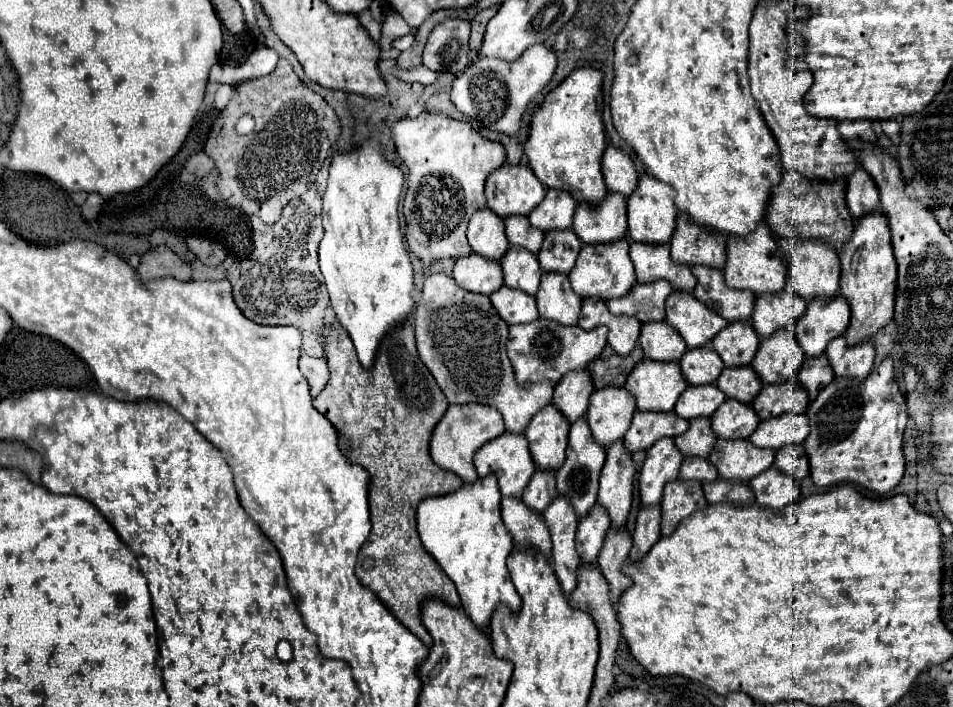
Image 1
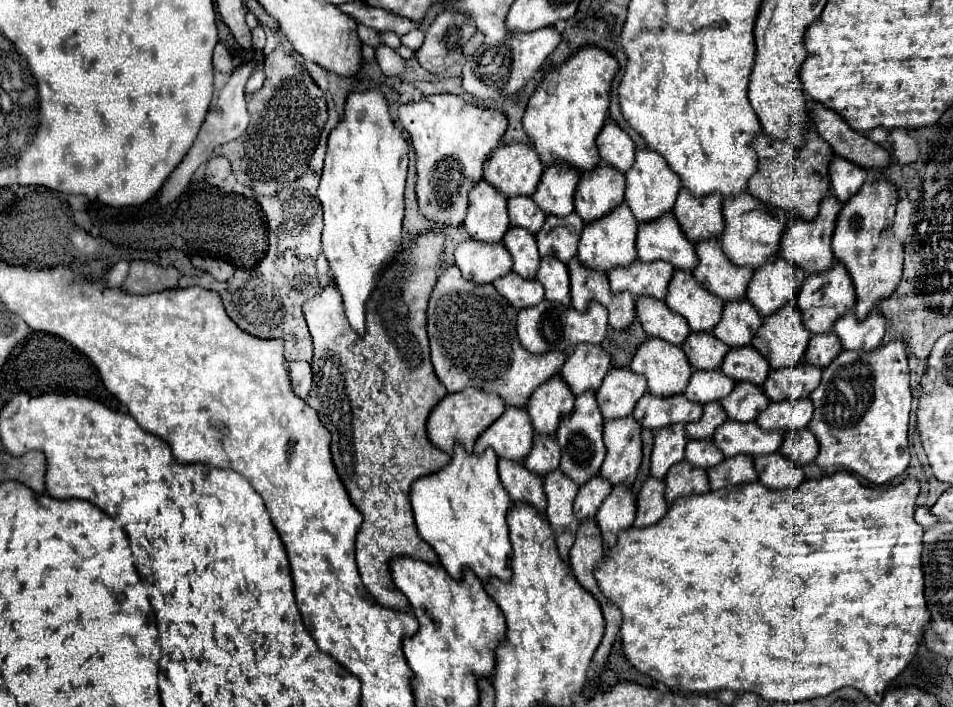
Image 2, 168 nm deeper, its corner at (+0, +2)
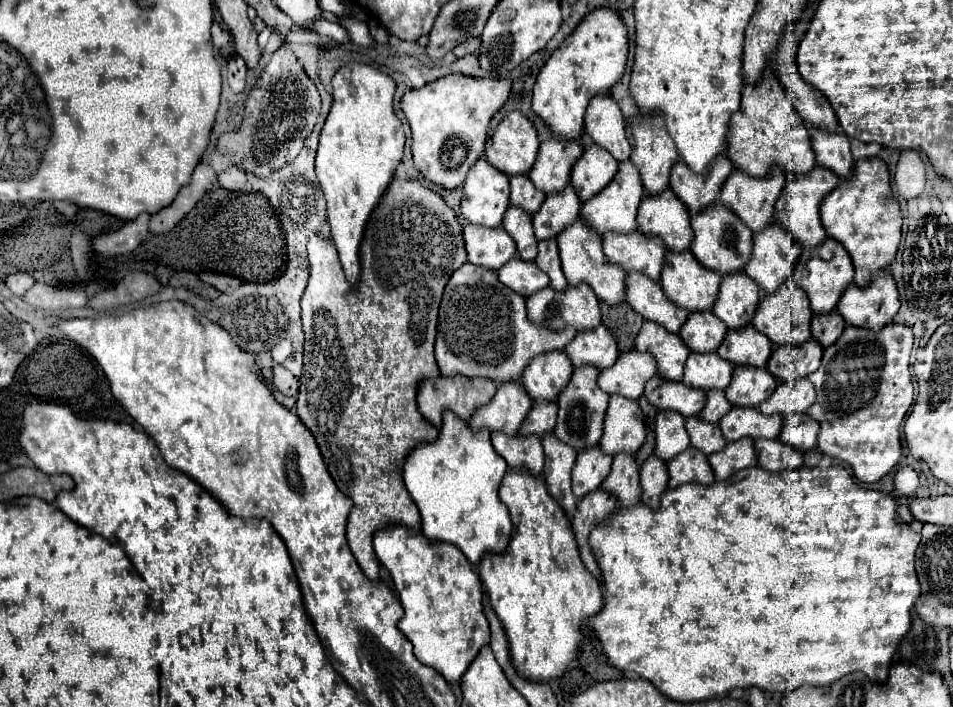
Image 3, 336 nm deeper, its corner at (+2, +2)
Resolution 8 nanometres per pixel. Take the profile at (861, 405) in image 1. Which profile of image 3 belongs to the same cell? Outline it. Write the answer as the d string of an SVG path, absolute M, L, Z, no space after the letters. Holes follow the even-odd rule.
M887 323L881 331L847 325L837 343L829 345L823 351L819 369L809 375L817 389L817 401L807 411L807 415L817 419L817 423L821 425L817 447L821 453L851 465L855 477L861 483L879 481L901 459L899 425L913 403L913 375L909 363L911 347L913 333L905 325Z

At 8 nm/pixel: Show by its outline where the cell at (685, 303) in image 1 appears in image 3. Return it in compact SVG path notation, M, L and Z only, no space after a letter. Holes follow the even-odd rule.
M667 251L665 253L665 265L661 271L661 287L665 295L679 307L687 311L711 309L719 293L719 283L721 283L721 275L717 271L709 271L707 267L699 265L699 261L695 259L691 251L681 251L681 253Z

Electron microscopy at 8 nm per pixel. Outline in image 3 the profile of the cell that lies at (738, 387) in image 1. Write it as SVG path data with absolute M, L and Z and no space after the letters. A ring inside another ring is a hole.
M741 327L737 331L727 331L725 341L717 349L717 353L731 361L733 365L755 365L765 367L767 359L773 351L773 343L769 343L767 335L759 333L755 327Z

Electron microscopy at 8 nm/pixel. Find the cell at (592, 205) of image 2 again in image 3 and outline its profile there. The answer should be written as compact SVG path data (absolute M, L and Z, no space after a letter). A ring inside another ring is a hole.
M593 143L585 147L583 155L577 159L575 167L571 169L571 185L577 191L579 199L585 201L597 195L605 185L609 185L617 175L617 169L619 161L613 159L609 151Z

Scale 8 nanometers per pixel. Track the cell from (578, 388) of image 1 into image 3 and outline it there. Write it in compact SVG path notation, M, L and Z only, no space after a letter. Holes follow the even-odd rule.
M601 323L593 331L579 331L569 347L565 347L565 353L575 367L595 365L599 369L607 369L617 361L619 349L611 331Z

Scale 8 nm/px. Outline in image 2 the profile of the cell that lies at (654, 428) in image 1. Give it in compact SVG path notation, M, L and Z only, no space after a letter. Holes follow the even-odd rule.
M645 393L633 409L633 417L641 429L649 431L657 431L675 423L695 423L701 413L703 407L699 407L699 403L687 403L683 395L677 395L677 399L655 399L653 395Z

